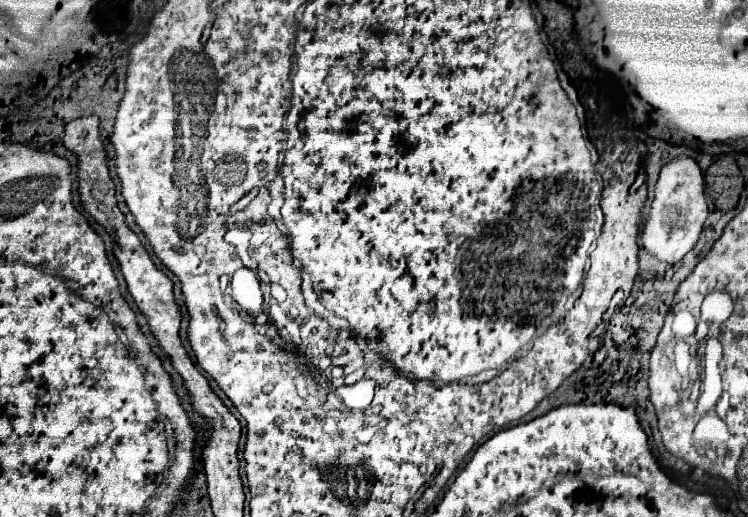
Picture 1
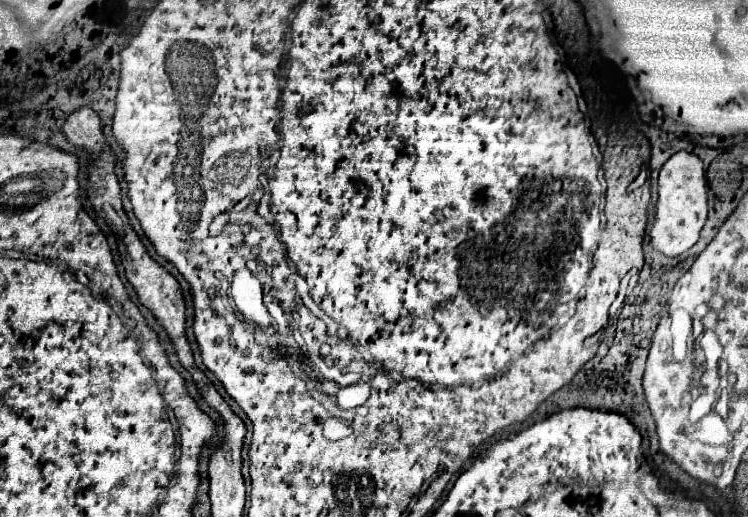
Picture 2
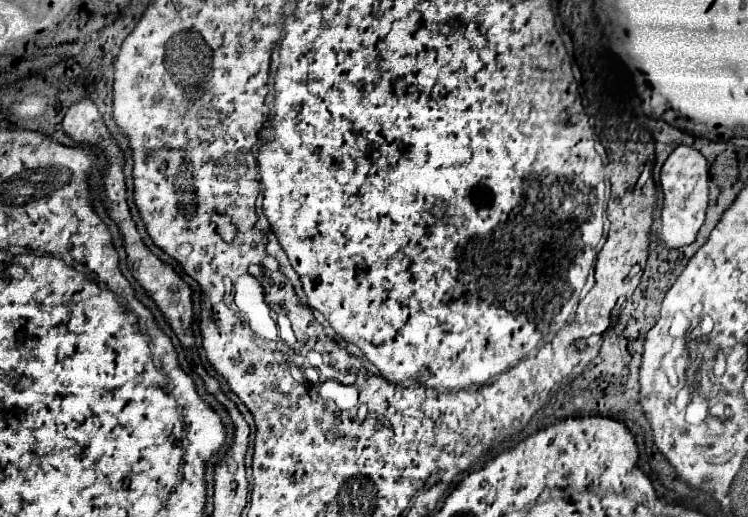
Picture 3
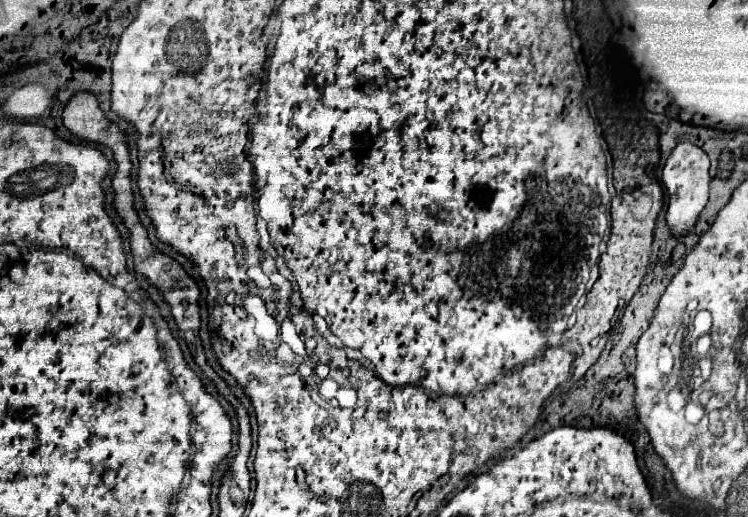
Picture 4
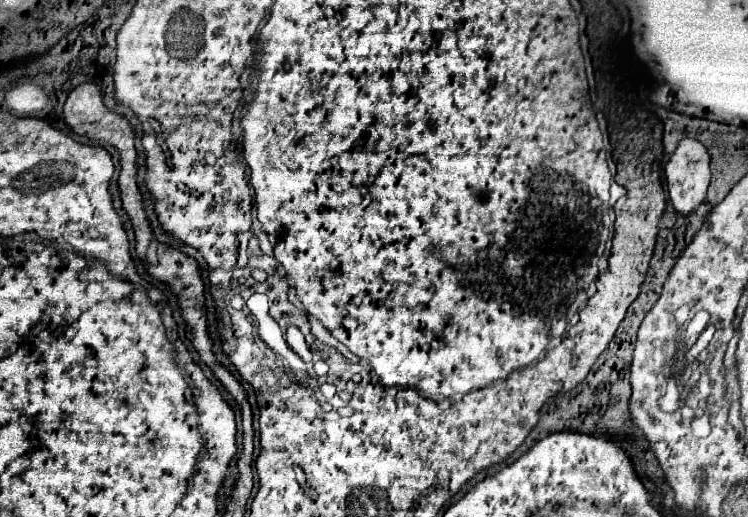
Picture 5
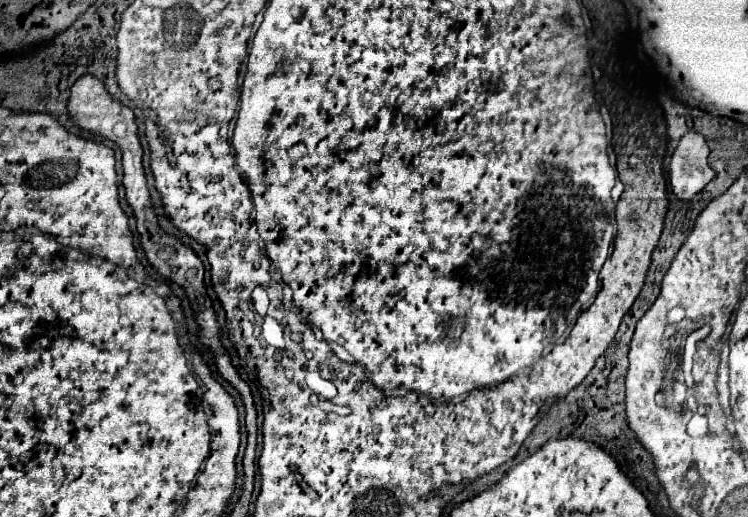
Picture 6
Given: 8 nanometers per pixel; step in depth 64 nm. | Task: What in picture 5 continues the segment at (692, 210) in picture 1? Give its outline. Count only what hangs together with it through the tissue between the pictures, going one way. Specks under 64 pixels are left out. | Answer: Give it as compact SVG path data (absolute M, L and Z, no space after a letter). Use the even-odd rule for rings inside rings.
M682 138L664 174L674 208L680 214L690 214L706 198L706 188L712 178L708 150L696 138Z

